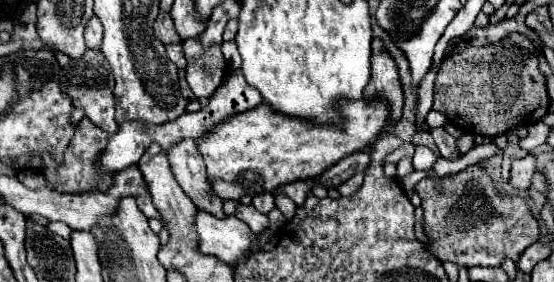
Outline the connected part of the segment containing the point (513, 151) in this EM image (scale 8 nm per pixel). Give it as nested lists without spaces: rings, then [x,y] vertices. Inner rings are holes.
[[[514,134],[513,136],[507,136],[509,144],[508,146],[503,150],[503,159],[501,163],[501,173],[503,177],[503,183],[506,183],[509,181],[510,178],[510,169],[511,169],[511,163],[514,159],[520,159],[524,158],[526,155],[528,155],[528,151],[523,150],[519,147],[519,137]]]

